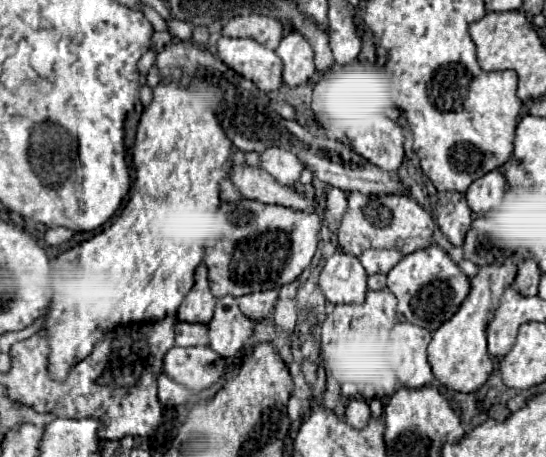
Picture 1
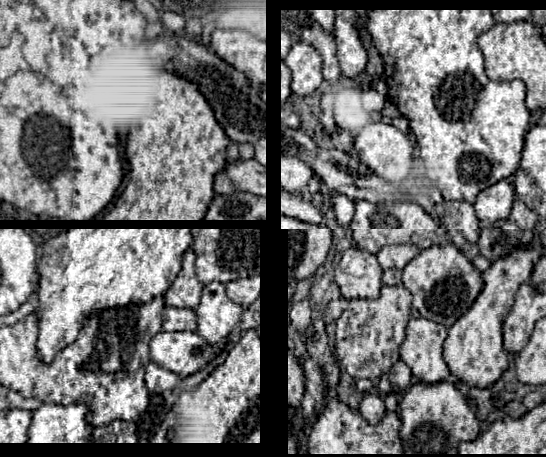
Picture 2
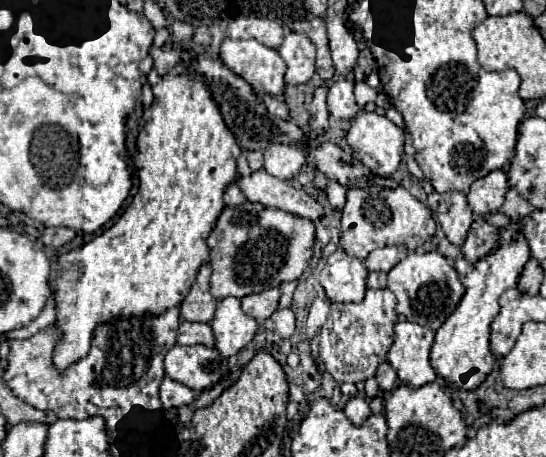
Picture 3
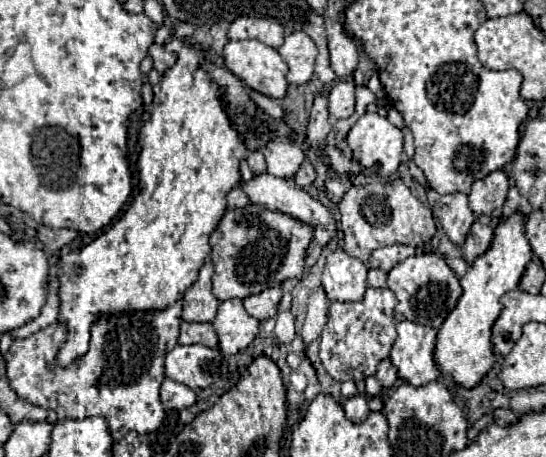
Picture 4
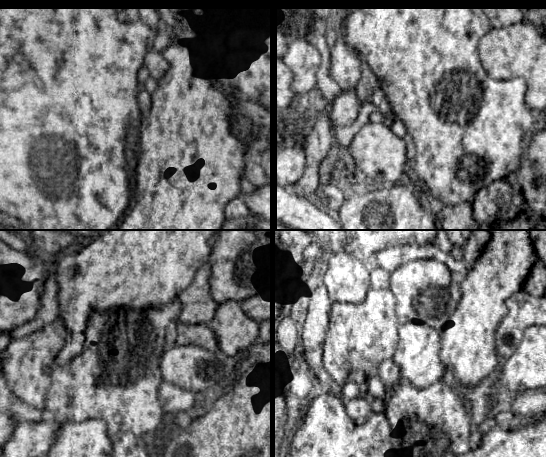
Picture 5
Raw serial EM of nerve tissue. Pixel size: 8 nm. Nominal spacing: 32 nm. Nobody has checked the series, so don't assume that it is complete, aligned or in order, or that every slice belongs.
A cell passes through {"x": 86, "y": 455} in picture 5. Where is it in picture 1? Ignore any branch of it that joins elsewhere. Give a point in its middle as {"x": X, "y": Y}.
{"x": 68, "y": 445}

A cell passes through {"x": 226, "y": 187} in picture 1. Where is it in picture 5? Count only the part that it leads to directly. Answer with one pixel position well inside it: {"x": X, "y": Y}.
{"x": 237, "y": 208}

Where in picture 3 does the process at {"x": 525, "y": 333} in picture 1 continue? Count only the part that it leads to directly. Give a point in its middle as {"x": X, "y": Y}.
{"x": 540, "y": 357}

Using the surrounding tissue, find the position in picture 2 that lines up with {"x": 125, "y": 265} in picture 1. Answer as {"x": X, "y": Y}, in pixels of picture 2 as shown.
{"x": 111, "y": 251}

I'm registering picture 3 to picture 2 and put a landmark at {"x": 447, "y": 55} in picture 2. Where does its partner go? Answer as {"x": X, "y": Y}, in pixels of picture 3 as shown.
{"x": 439, "y": 45}

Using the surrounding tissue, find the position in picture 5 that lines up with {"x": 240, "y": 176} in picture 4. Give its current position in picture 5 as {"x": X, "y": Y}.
{"x": 237, "y": 185}

